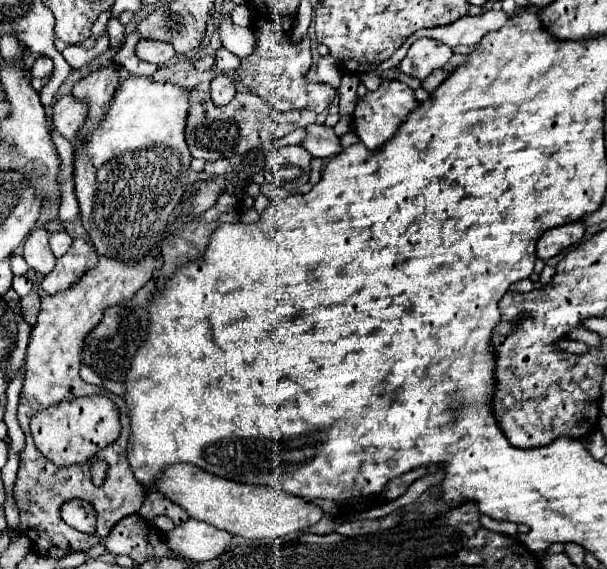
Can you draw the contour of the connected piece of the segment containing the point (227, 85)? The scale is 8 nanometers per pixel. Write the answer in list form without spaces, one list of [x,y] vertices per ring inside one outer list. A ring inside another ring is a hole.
[[[219,74],[213,78],[209,94],[211,94],[211,100],[215,102],[215,106],[225,106],[235,96],[235,82],[229,76]]]

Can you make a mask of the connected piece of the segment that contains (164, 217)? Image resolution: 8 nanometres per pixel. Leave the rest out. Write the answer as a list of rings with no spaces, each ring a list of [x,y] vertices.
[[[129,76],[115,92],[113,104],[105,116],[105,120],[99,124],[99,128],[95,128],[95,132],[87,138],[87,142],[75,152],[75,194],[79,200],[79,212],[81,212],[81,222],[83,228],[87,228],[87,234],[97,250],[99,256],[111,256],[117,258],[121,262],[139,262],[141,258],[149,256],[151,250],[161,242],[167,224],[171,222],[175,208],[179,206],[183,194],[189,188],[189,162],[191,162],[191,152],[185,144],[185,122],[187,122],[187,114],[189,114],[189,90],[171,82],[155,82],[151,78],[143,78],[143,76]]]

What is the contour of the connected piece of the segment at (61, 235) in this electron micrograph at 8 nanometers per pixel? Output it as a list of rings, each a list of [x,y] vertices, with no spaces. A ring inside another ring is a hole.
[[[55,232],[55,234],[49,236],[49,246],[51,246],[55,258],[63,256],[71,248],[71,242],[73,240],[71,240],[71,236],[67,232]]]

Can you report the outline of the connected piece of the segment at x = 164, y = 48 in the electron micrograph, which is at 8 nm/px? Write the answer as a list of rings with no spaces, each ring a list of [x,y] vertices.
[[[141,38],[137,44],[137,56],[143,62],[151,62],[151,64],[165,64],[167,60],[171,60],[175,54],[173,46],[169,42],[159,42],[159,40],[151,40],[151,38]]]

